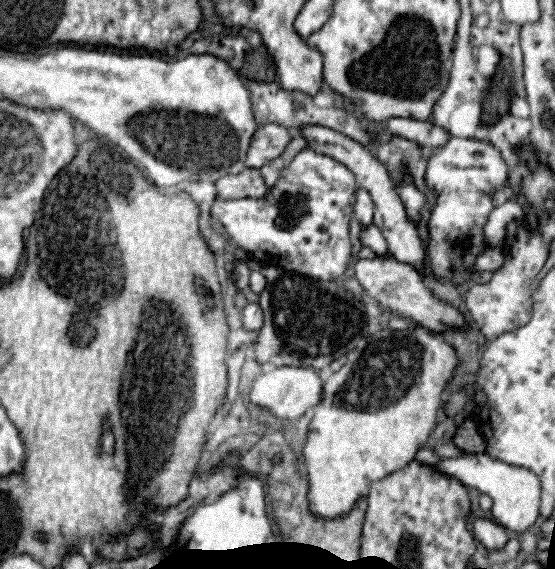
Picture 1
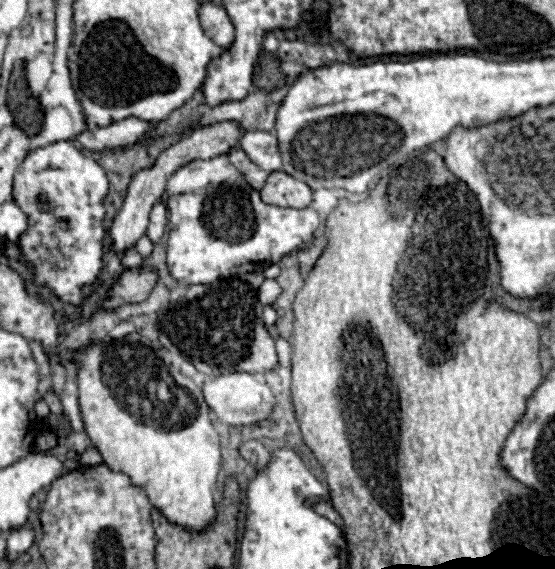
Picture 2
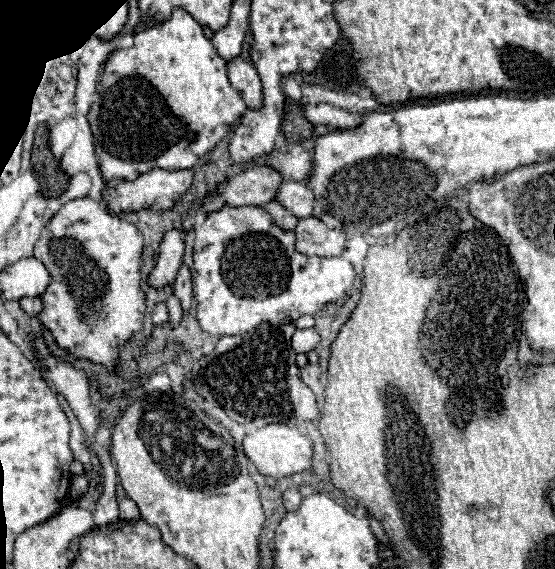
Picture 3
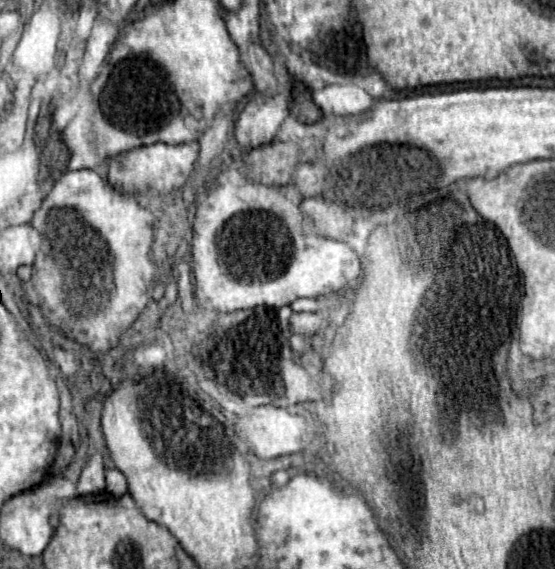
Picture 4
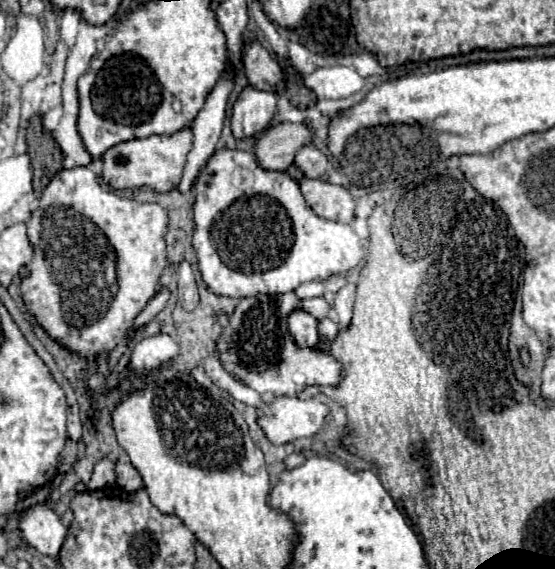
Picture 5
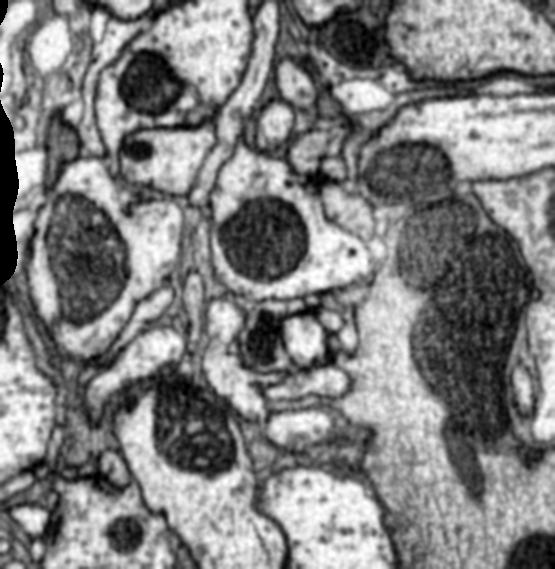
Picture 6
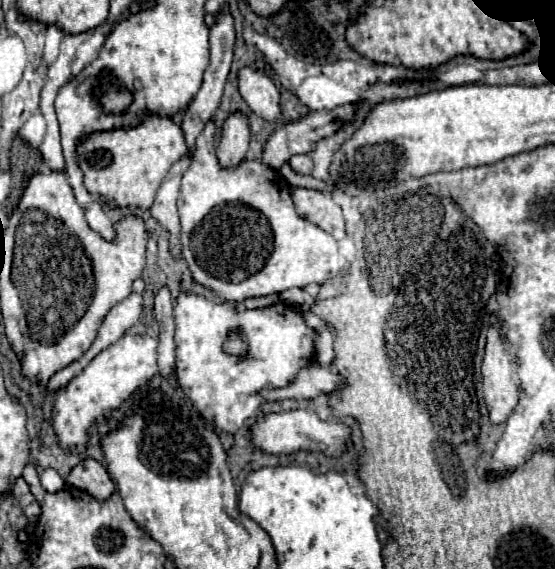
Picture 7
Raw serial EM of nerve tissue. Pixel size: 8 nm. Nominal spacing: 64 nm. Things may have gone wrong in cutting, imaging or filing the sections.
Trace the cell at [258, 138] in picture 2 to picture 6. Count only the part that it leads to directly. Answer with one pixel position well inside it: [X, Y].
[333, 170]

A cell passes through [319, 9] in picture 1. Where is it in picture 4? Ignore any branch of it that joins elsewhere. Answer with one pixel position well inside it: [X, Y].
[259, 63]

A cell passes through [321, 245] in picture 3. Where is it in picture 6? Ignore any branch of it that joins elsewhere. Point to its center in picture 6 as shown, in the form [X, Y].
[353, 213]

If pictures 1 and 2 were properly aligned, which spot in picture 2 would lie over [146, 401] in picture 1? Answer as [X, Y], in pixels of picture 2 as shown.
[373, 410]

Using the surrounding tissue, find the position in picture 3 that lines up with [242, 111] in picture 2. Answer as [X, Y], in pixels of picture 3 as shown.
[268, 161]

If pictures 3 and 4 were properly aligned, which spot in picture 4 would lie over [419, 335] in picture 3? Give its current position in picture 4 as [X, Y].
[414, 324]

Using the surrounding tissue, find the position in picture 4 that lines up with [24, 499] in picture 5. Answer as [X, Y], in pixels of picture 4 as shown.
[11, 498]

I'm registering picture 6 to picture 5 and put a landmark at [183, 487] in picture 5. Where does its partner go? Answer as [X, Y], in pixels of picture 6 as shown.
[170, 484]

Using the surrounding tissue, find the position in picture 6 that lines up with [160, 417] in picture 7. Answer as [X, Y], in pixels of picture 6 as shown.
[183, 410]

